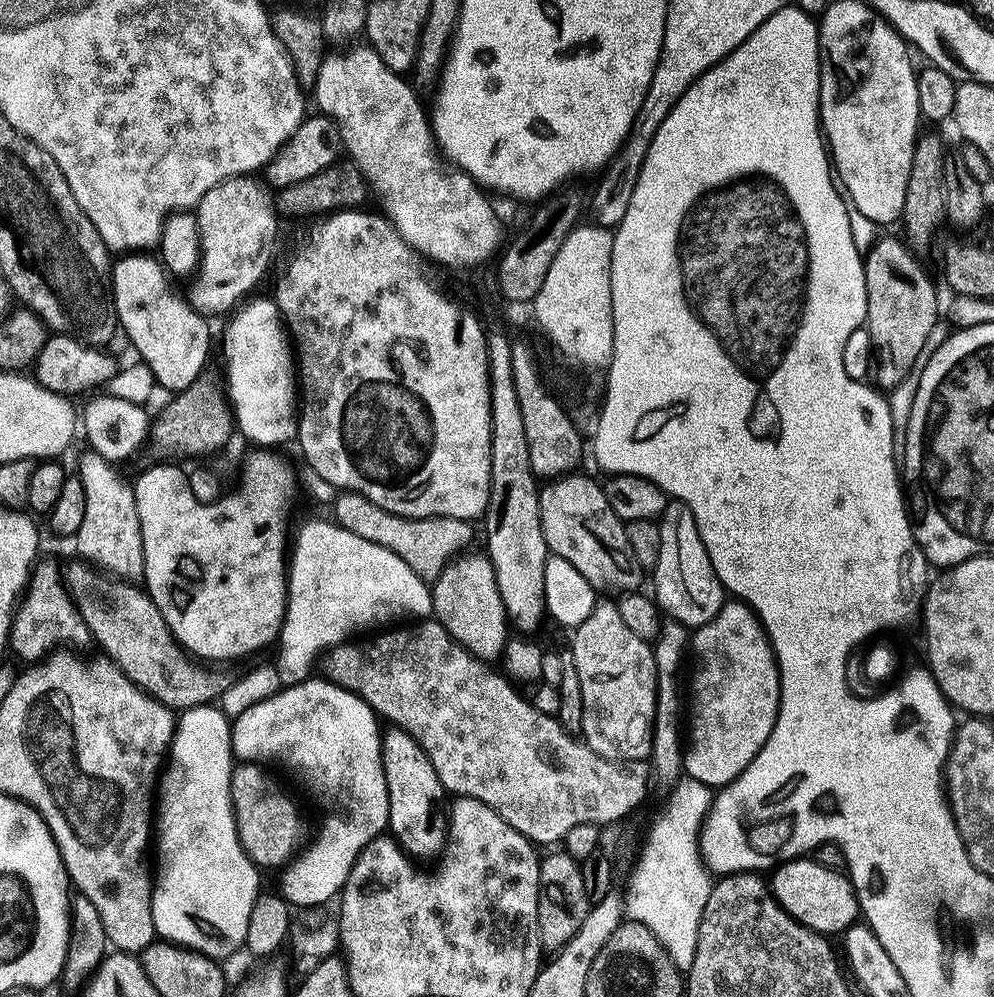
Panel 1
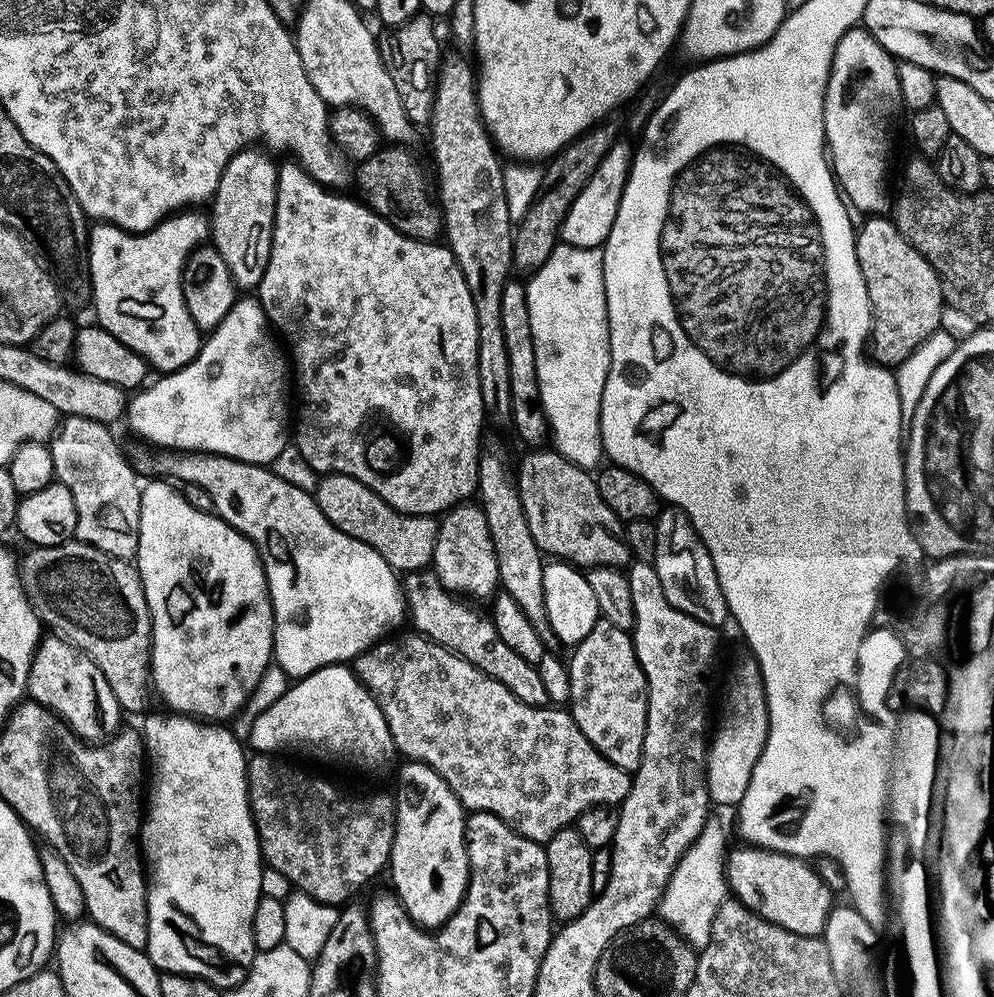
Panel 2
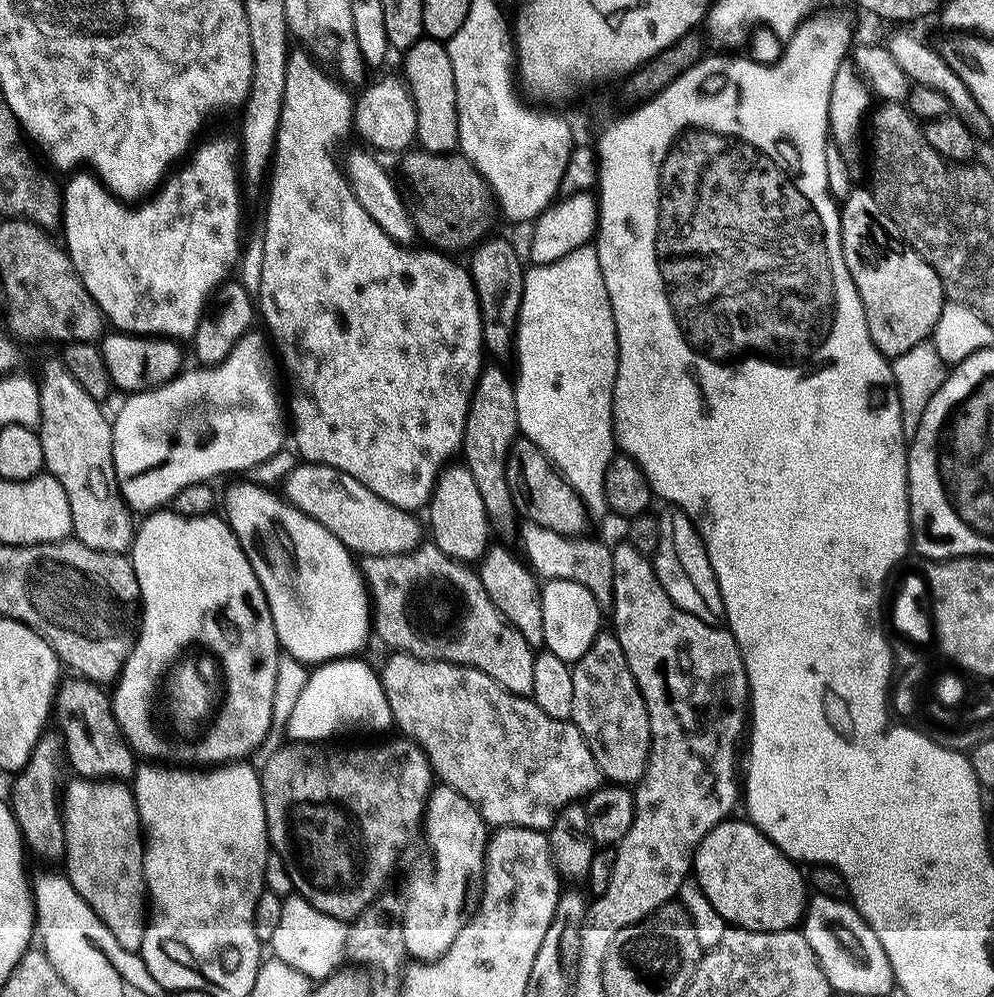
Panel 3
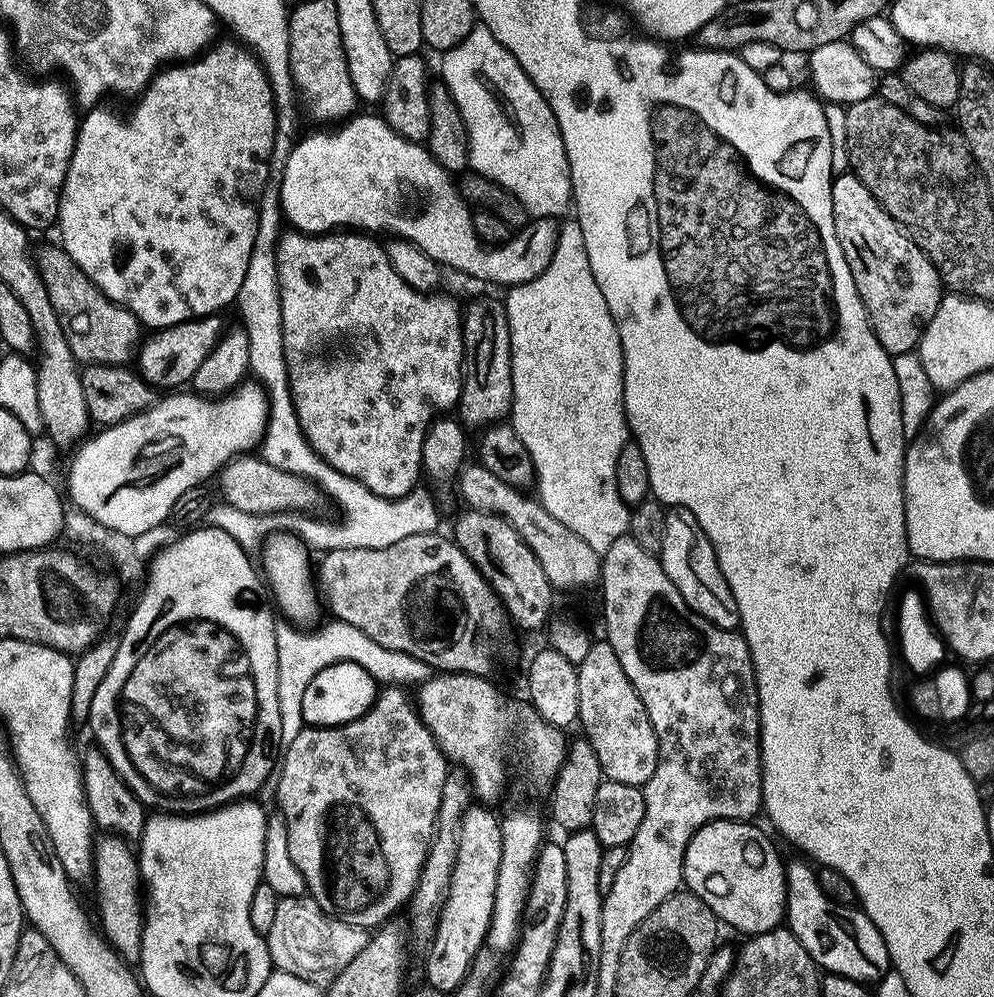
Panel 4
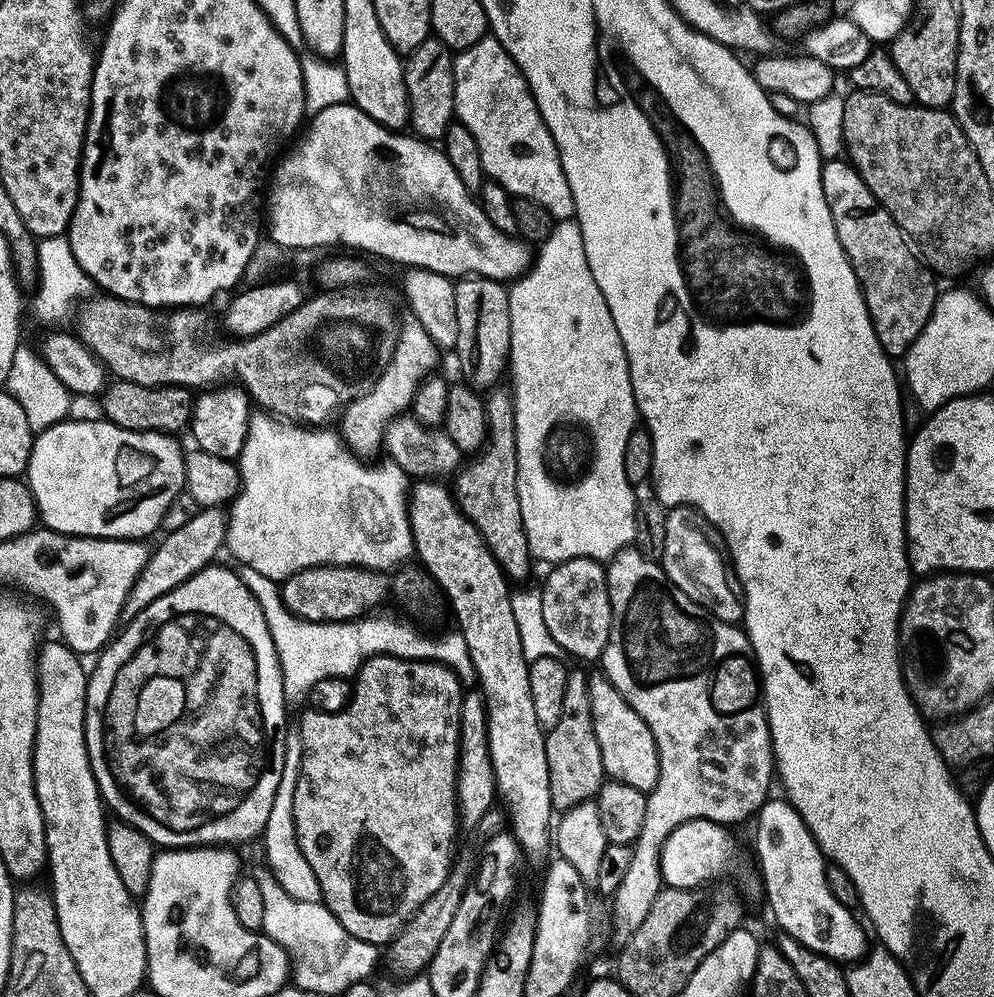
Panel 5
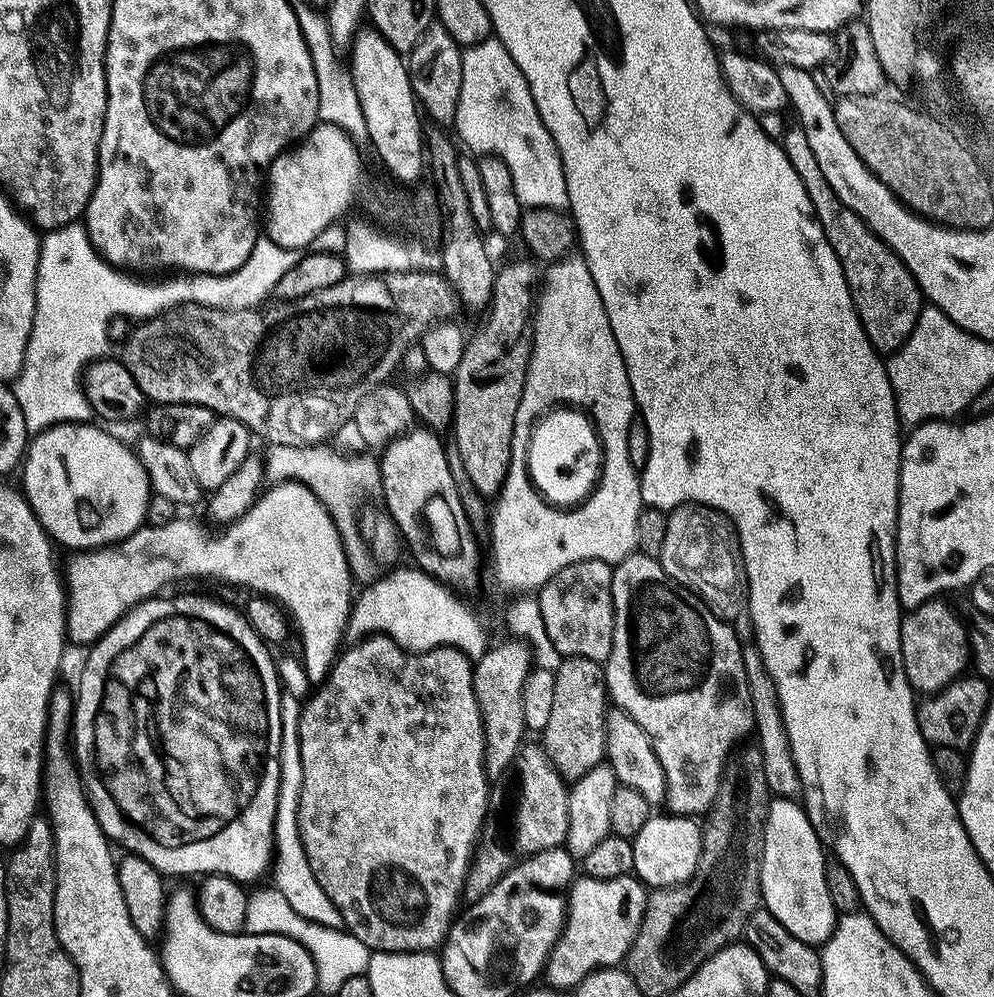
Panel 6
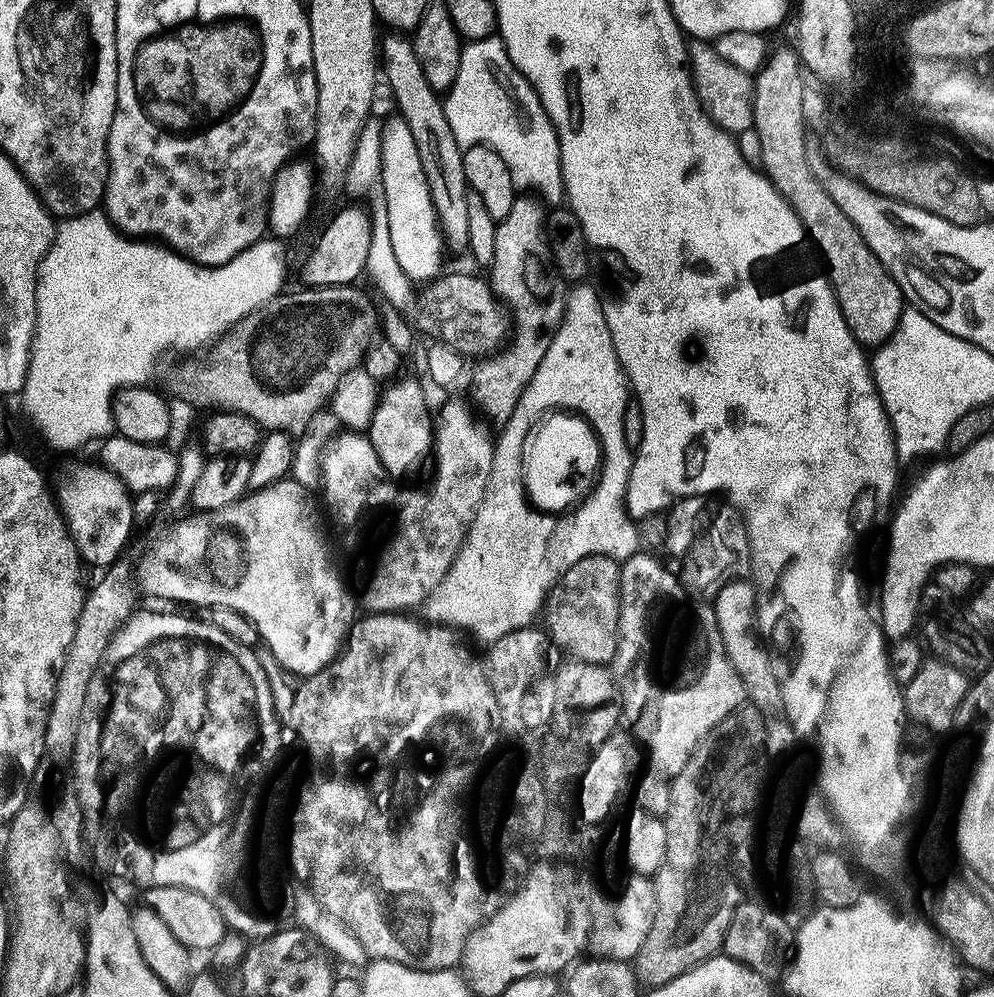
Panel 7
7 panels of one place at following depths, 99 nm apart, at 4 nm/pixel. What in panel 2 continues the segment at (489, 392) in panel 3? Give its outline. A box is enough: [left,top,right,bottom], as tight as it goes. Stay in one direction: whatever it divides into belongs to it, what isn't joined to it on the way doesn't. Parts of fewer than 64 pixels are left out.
[478,448,563,653]

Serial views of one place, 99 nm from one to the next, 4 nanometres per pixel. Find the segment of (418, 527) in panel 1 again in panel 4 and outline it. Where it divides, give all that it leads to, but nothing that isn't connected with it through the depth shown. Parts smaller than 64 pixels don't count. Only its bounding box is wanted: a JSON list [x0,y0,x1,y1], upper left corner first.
[218,456,316,516]

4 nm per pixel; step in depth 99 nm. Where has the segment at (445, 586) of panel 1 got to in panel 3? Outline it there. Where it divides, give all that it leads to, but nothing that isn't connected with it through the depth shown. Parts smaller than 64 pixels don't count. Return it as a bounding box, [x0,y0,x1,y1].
[428,464,492,564]

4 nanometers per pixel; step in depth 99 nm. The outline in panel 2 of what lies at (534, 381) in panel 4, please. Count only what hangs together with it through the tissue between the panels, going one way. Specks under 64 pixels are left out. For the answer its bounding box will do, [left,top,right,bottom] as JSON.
[526,247,612,470]

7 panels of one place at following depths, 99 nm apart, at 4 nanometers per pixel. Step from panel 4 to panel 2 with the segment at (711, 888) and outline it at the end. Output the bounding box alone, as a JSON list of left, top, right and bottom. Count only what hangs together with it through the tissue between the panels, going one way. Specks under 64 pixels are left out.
[726,846,834,938]

